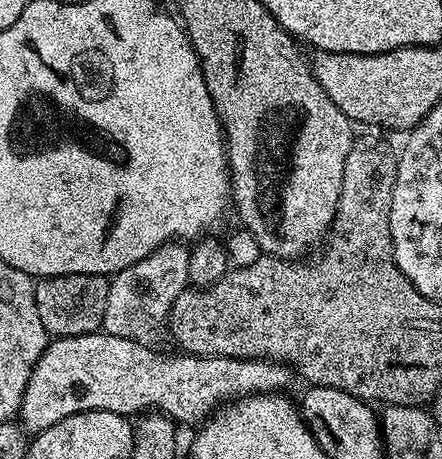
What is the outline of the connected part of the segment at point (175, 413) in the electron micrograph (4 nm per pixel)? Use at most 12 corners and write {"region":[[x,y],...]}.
{"region":[[106,331],[62,336],[30,374],[35,434],[79,412],[203,425],[280,392],[271,360],[175,354]]}

